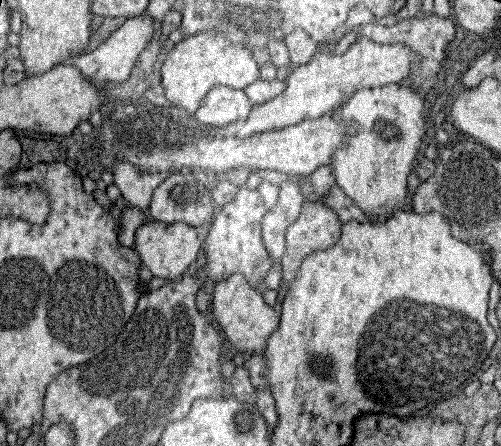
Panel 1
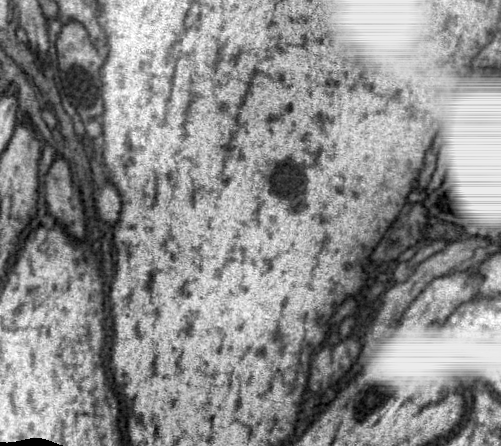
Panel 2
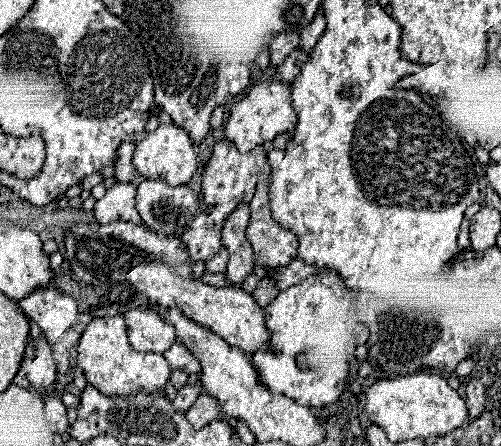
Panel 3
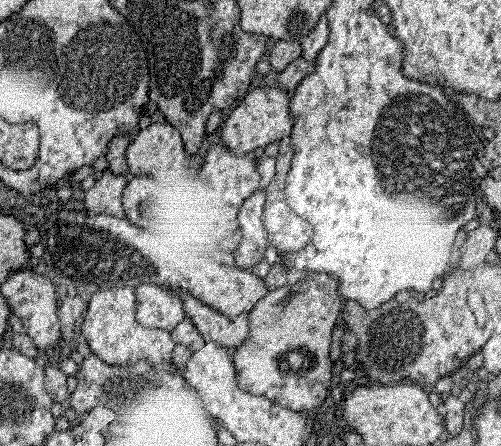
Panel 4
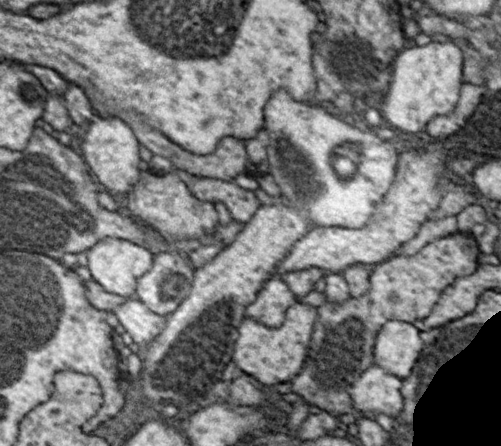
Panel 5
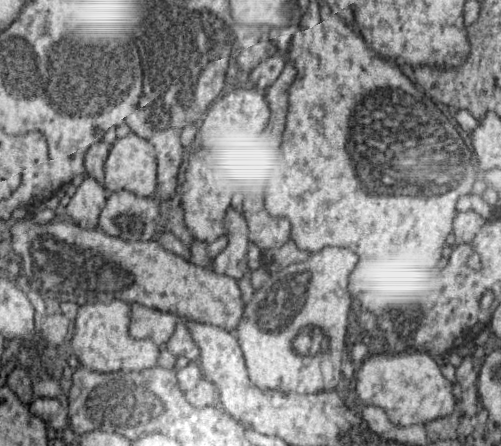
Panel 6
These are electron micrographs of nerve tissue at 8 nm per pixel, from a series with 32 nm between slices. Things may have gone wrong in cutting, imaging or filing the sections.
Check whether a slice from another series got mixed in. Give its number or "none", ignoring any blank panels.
2

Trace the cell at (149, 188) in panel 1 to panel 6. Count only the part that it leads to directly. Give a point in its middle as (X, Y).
(85, 205)

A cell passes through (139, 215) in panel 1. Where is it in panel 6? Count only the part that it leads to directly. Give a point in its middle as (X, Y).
(95, 155)

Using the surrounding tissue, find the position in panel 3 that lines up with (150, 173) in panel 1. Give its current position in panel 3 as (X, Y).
(127, 221)

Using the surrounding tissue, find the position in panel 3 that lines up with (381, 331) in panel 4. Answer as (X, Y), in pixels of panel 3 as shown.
(395, 321)

